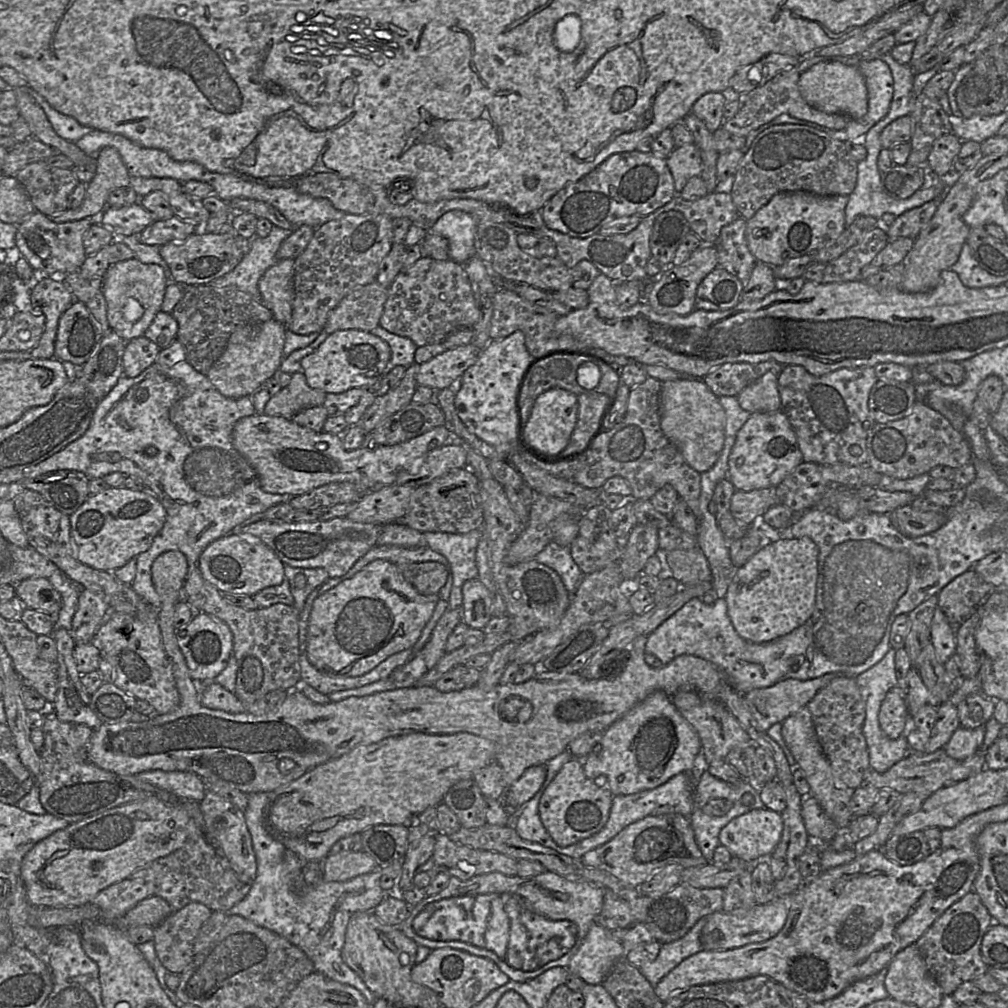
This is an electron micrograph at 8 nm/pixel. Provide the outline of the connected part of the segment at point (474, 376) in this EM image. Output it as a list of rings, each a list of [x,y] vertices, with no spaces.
[[[515,331],[514,333],[510,334],[509,336],[503,339],[491,340],[486,346],[486,348],[481,351],[481,354],[478,360],[475,362],[475,364],[469,367],[462,374],[460,380],[453,387],[455,390],[454,405],[455,405],[455,408],[456,408],[456,411],[460,420],[469,429],[469,431],[474,433],[478,438],[480,438],[481,440],[485,441],[486,443],[490,445],[493,445],[495,447],[500,447],[501,450],[506,452],[506,454],[508,455],[508,462],[509,462],[509,457],[511,456],[512,452],[515,452],[517,450],[521,450],[523,452],[520,438],[519,438],[521,418],[522,418],[522,407],[520,404],[520,395],[521,395],[521,389],[522,389],[525,376],[530,366],[535,360],[536,359],[528,352],[526,348],[524,333],[522,331]]]

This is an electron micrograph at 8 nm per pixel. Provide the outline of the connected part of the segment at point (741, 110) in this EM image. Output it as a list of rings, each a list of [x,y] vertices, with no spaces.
[[[791,67],[778,73],[763,86],[750,92],[739,94],[738,112],[730,120],[724,120],[721,127],[736,136],[746,137],[752,130],[758,129],[782,114],[788,114],[797,119],[814,122],[832,130],[844,129],[851,118],[841,113],[825,113],[810,106],[800,93],[799,78],[799,70],[796,67]]]

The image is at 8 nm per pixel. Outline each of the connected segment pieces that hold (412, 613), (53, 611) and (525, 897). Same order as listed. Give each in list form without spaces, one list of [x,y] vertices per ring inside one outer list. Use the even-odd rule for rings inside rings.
[[[374,560],[335,587],[319,595],[310,612],[307,633],[307,657],[311,664],[329,675],[362,676],[389,656],[412,648],[440,600],[439,594],[424,595],[402,575],[396,564]]]
[[[27,578],[15,585],[23,606],[55,616],[62,607],[60,593],[46,578]]]
[[[547,870],[544,873],[534,877],[507,876],[498,872],[474,876],[468,880],[461,880],[457,877],[450,877],[449,882],[444,890],[433,896],[426,895],[426,897],[417,905],[410,907],[409,916],[399,926],[399,928],[418,946],[427,947],[431,951],[441,948],[458,949],[468,952],[472,955],[488,958],[492,960],[499,967],[499,969],[509,977],[510,980],[516,982],[526,982],[538,977],[539,975],[553,967],[563,967],[566,969],[568,968],[571,959],[578,952],[591,925],[596,922],[596,918],[601,912],[603,906],[603,898],[604,891],[600,886],[594,886],[586,882],[570,880]],[[493,893],[514,894],[518,896],[525,903],[525,905],[531,909],[531,911],[538,915],[554,921],[568,920],[573,922],[577,926],[577,940],[575,945],[561,958],[550,961],[539,969],[533,971],[522,971],[511,967],[492,951],[479,948],[477,946],[461,941],[430,940],[418,935],[412,927],[412,923],[416,916],[424,909],[424,907],[433,902],[452,897],[474,896]]]

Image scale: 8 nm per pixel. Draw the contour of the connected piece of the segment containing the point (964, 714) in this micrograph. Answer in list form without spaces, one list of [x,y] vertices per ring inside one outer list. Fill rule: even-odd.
[[[983,694],[967,696],[958,705],[960,727],[975,729],[984,726],[994,714],[995,703]]]

